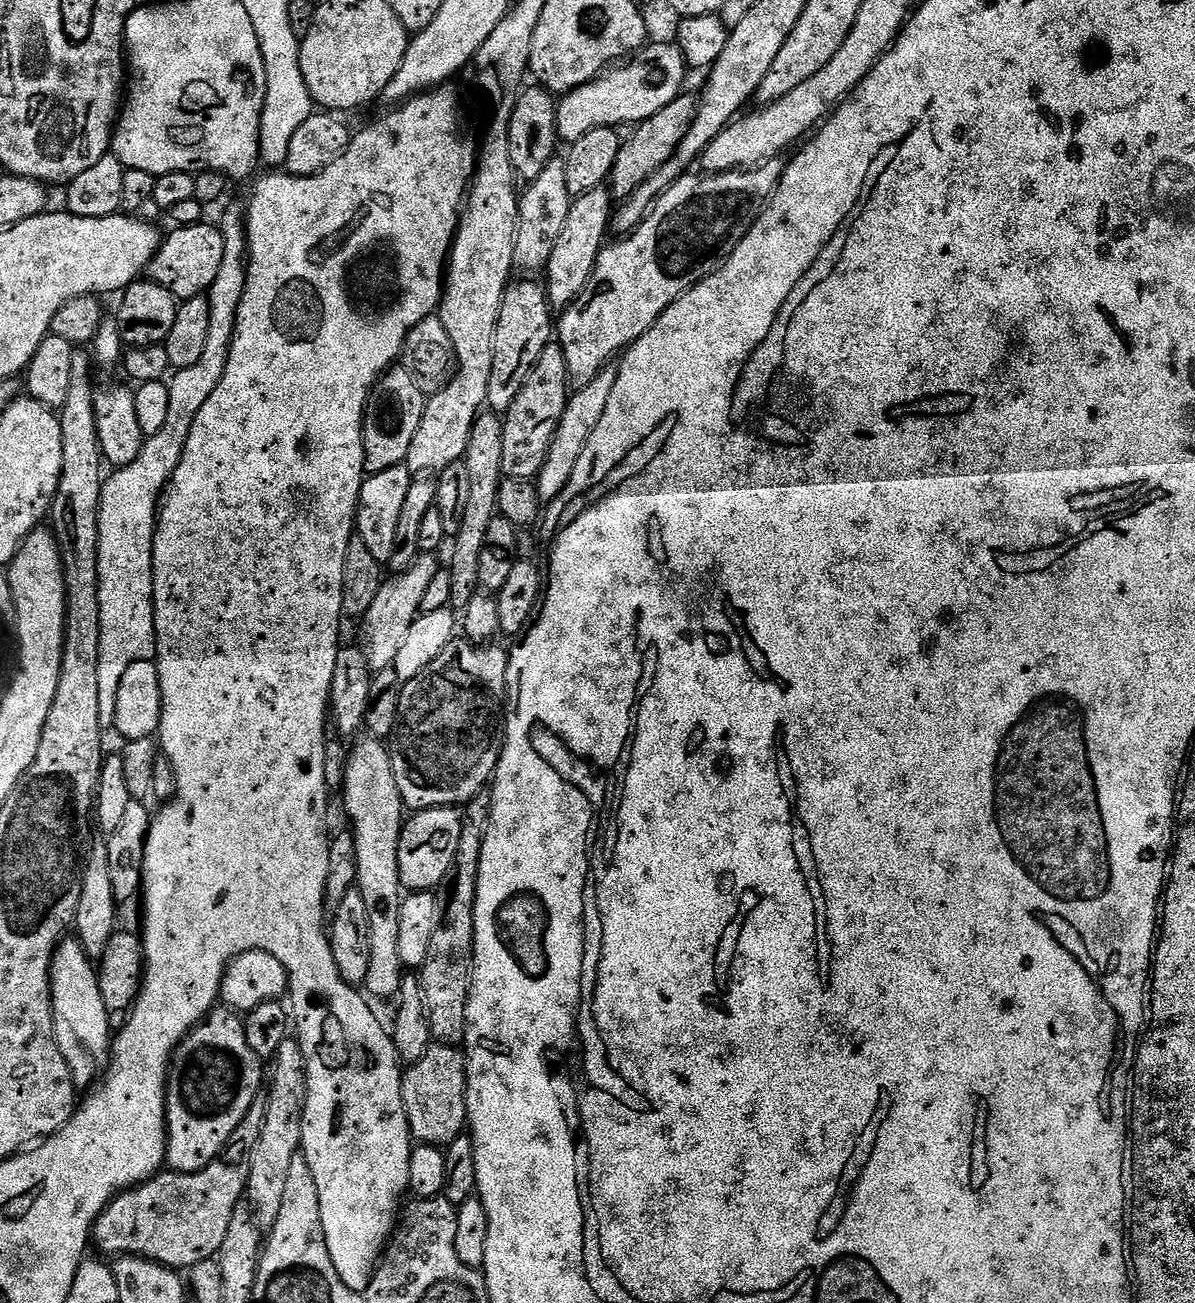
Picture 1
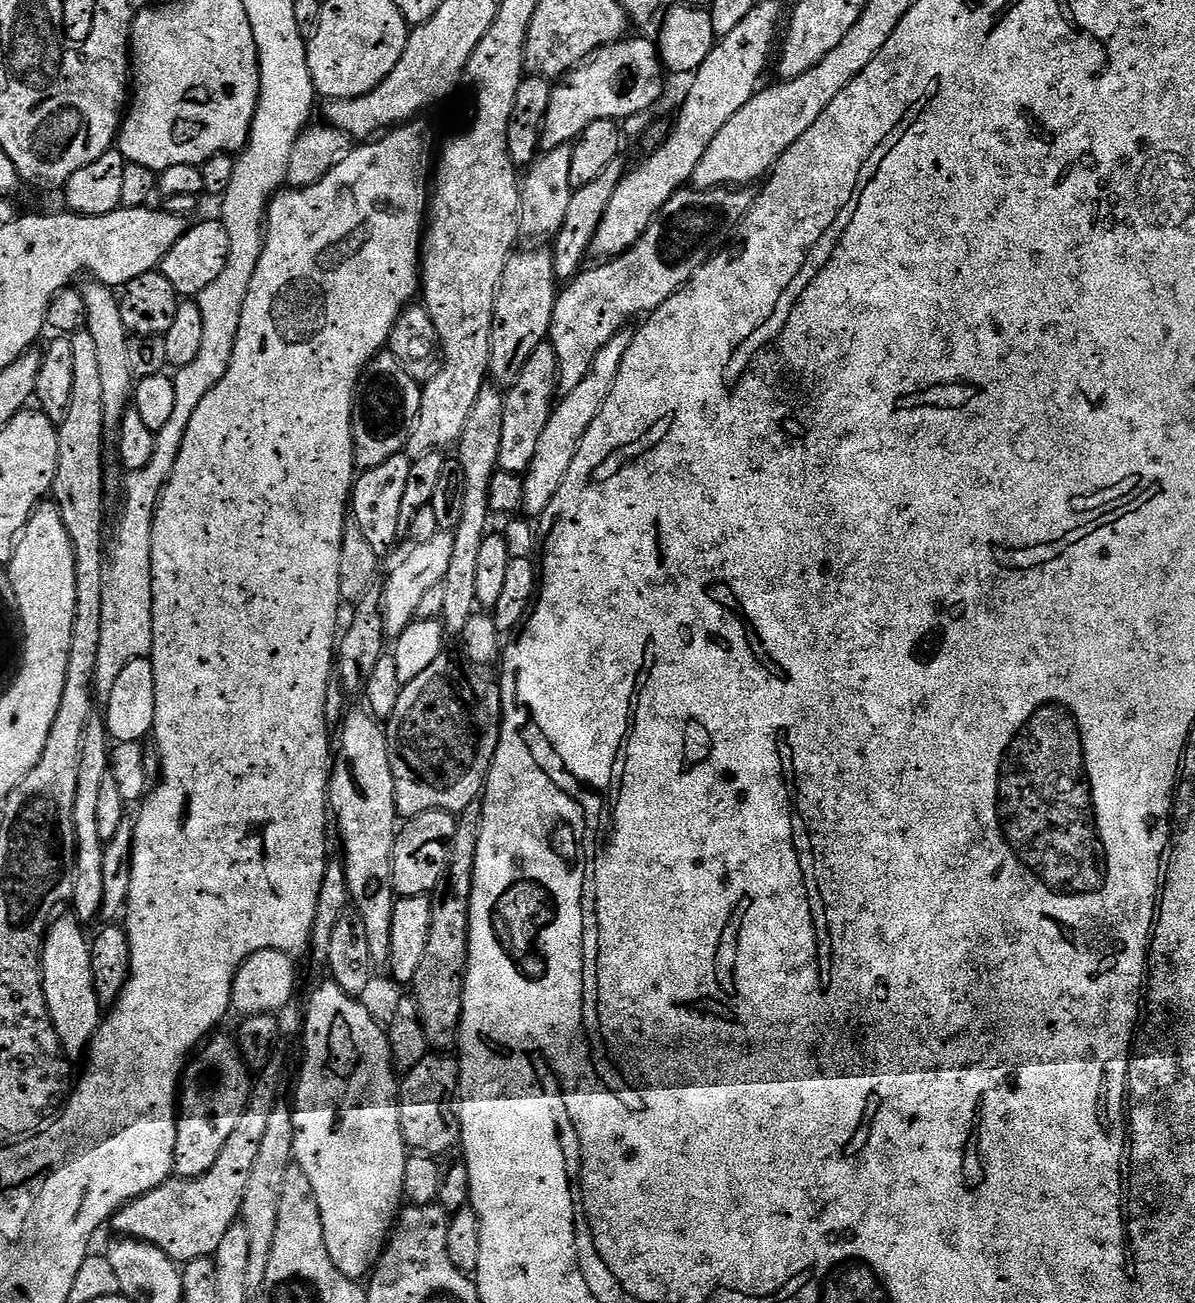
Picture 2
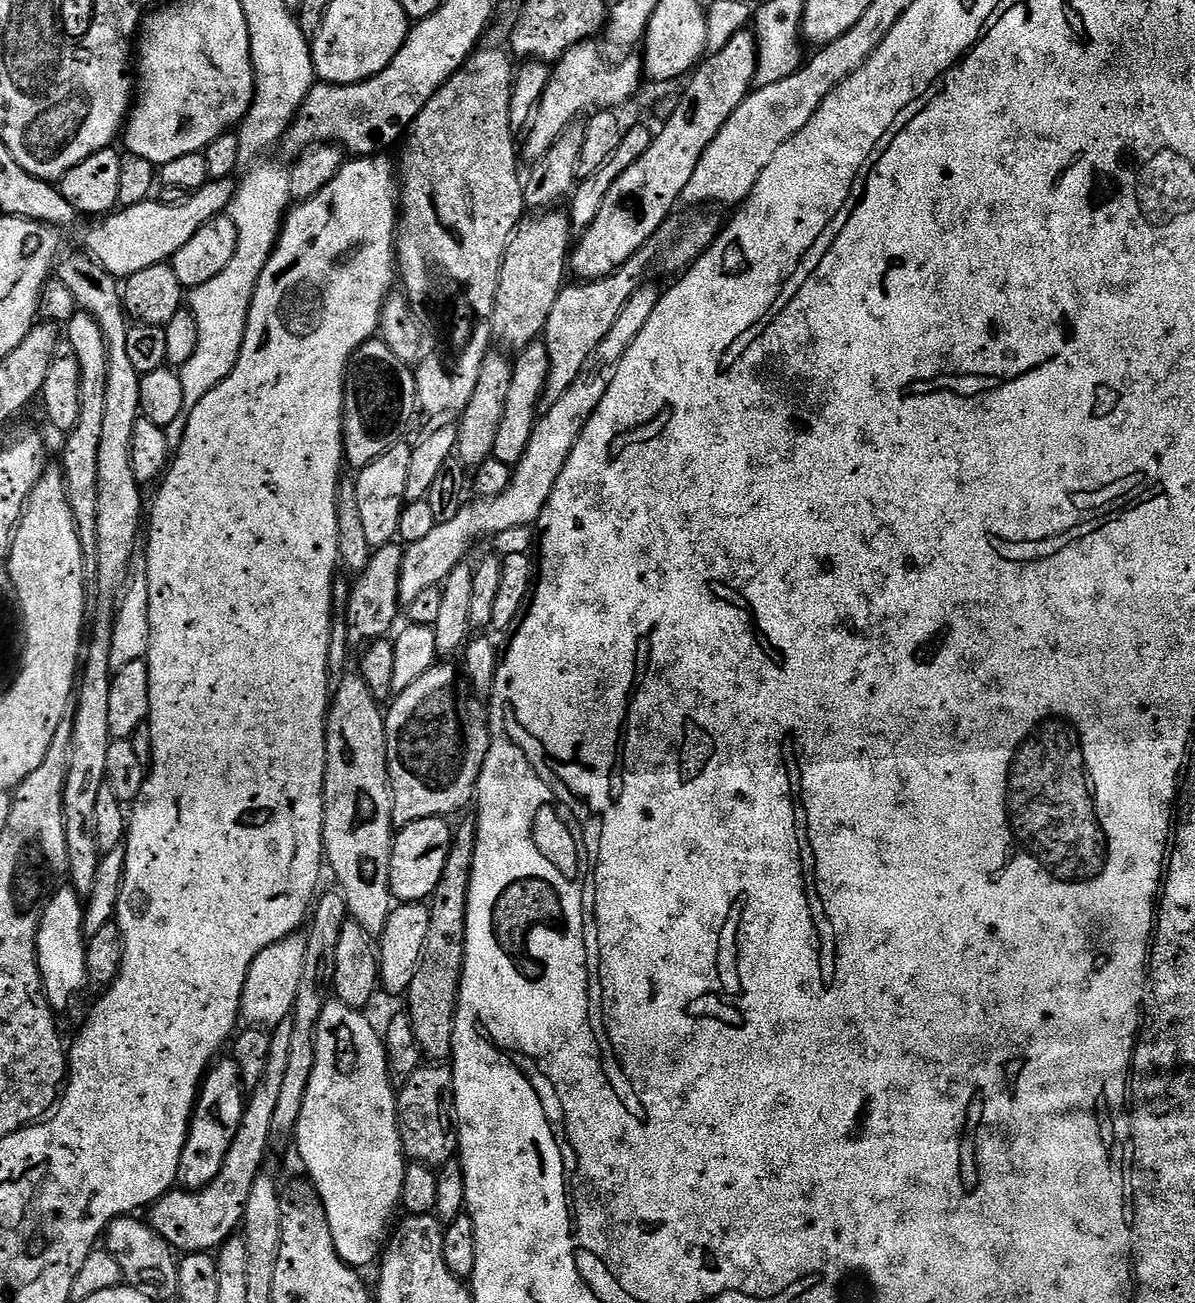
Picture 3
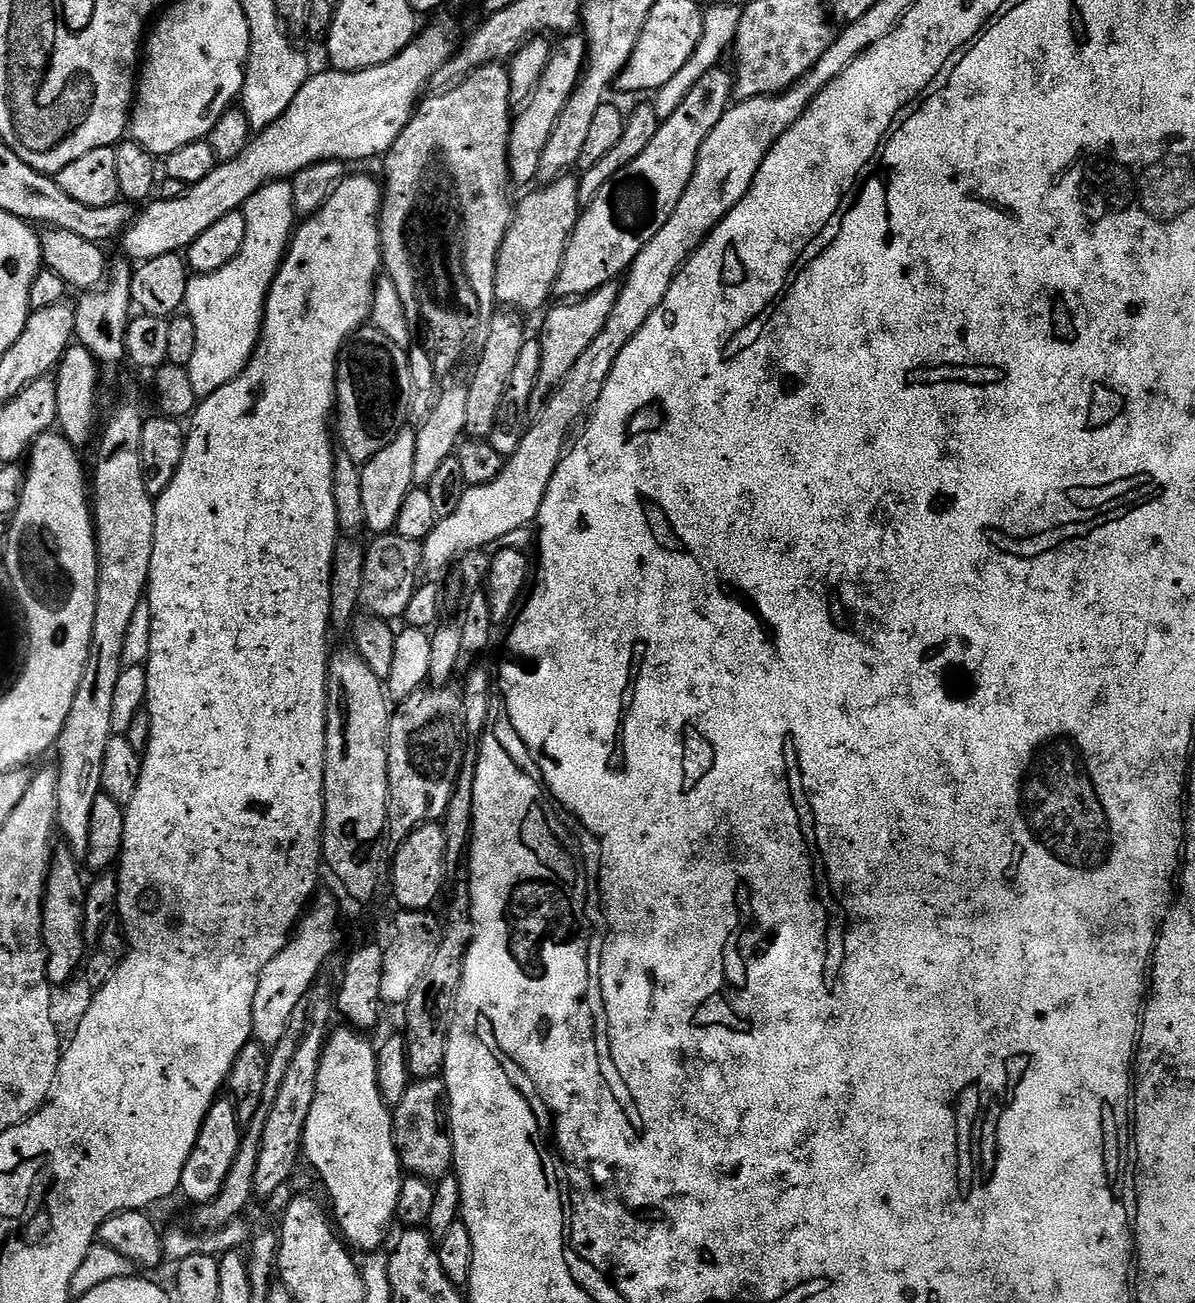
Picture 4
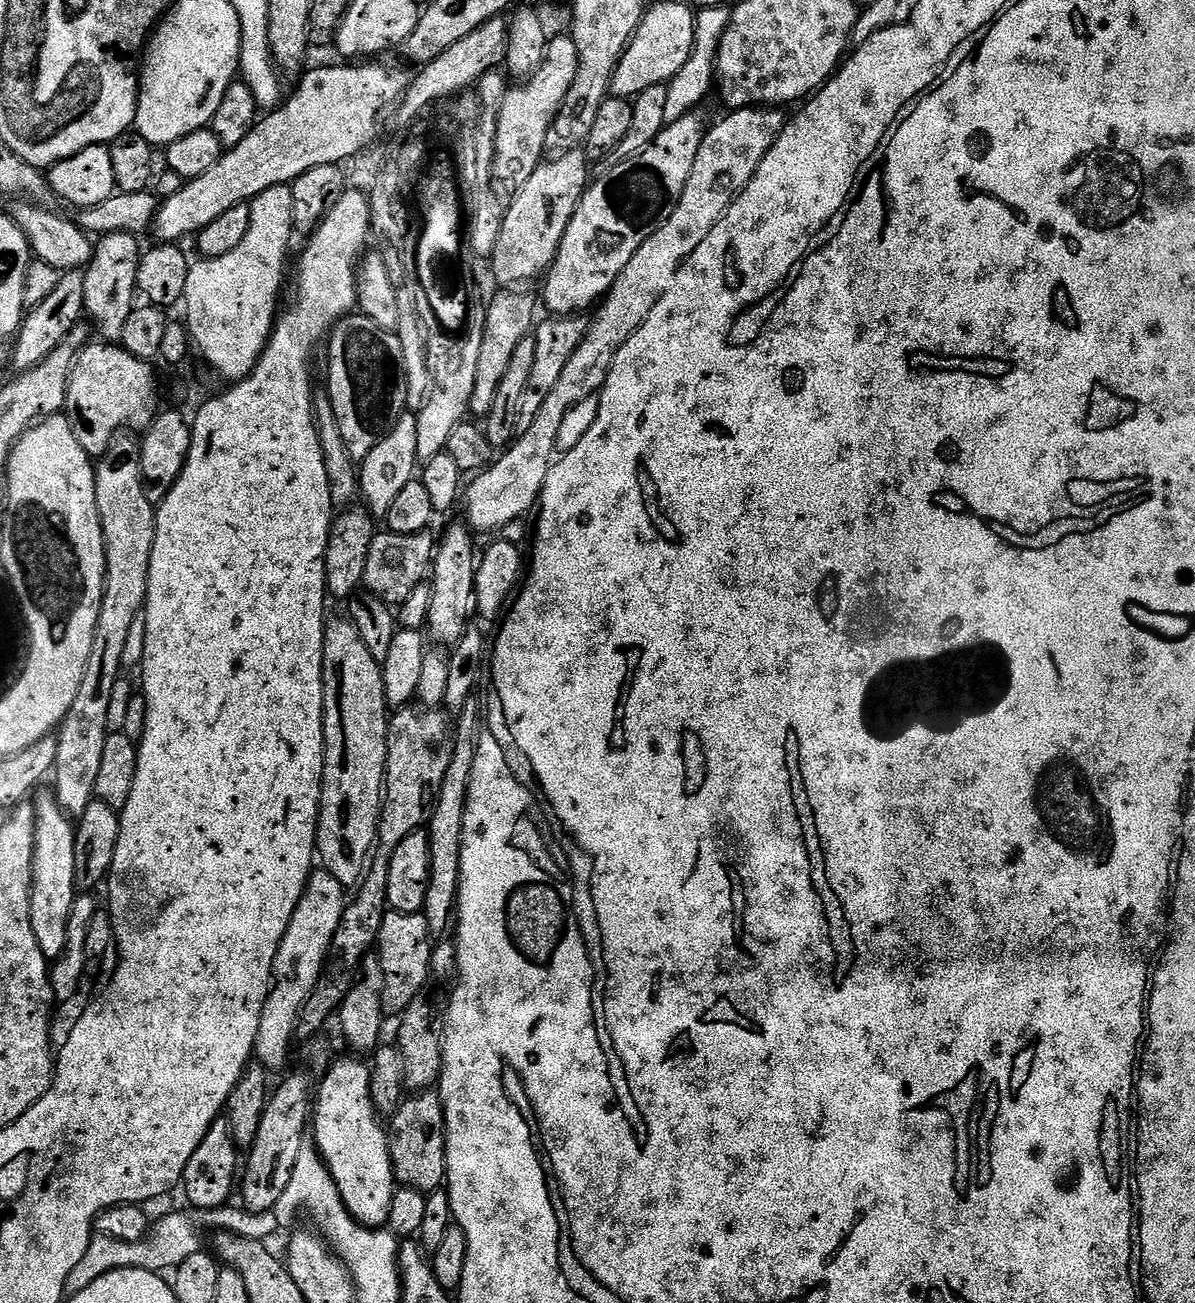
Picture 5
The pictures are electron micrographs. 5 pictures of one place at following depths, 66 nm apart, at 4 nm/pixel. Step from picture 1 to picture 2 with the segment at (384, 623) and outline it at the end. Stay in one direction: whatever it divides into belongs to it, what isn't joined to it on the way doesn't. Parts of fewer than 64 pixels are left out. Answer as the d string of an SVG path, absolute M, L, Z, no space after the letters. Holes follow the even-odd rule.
M440 531L430 542L412 544L405 554L404 561L388 576L388 582L382 591L382 611L384 630L389 637L395 638L406 630L406 626L417 619L416 611L422 603L422 597L434 586L443 584L446 569L450 567L450 552L454 550L454 538L450 532Z

